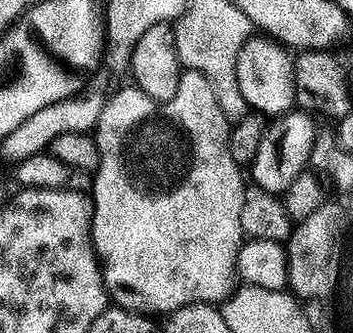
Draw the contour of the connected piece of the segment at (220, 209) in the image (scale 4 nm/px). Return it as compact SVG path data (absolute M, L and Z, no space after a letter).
M183 68L180 75L180 83L176 87L176 95L164 102L153 101L144 91L136 87L122 89L114 93L102 106L98 116L98 124L93 130L94 142L98 144L100 151L100 163L98 170L92 174L92 220L90 234L94 237L94 252L98 255L98 264L102 267L102 278L106 284L109 300L117 308L127 309L133 313L143 315L169 315L180 307L192 303L222 303L233 294L236 288L236 259L244 240L244 234L240 227L240 211L244 207L248 196L248 188L242 182L243 170L232 159L232 151L228 151L228 139L230 138L231 123L220 111L216 103L215 92L208 83L208 79L200 71Z

